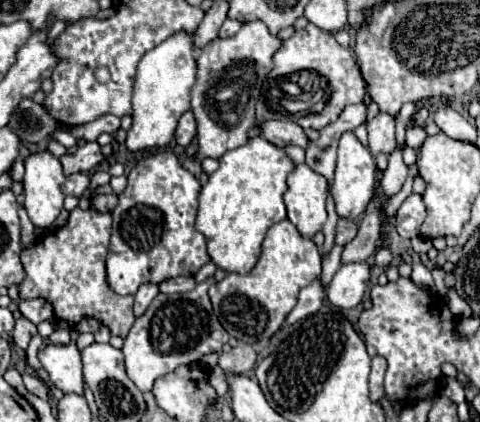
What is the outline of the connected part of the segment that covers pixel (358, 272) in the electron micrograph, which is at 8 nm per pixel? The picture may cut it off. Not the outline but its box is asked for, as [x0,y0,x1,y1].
[327,262,371,308]

